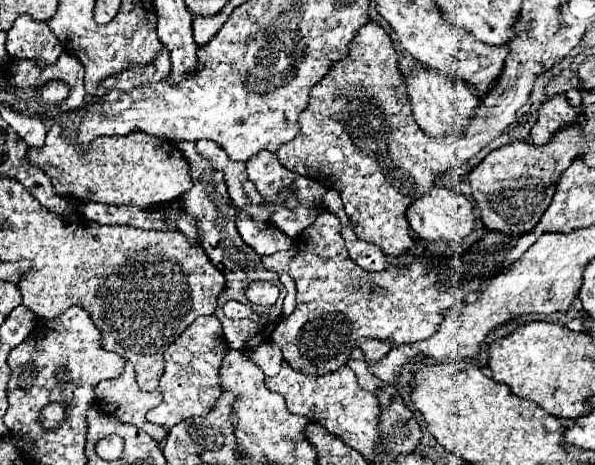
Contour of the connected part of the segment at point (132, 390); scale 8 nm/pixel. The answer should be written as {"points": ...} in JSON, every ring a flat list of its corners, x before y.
{"points":[[126,362,124,372,114,380,104,380,96,388,96,406,104,414,112,414,120,422,128,422,138,426,140,430,146,430,156,442,162,442,166,438,166,428,152,424,146,420,146,412,154,406,158,406,162,394,160,390,154,392,142,392,134,378,134,366]]}

